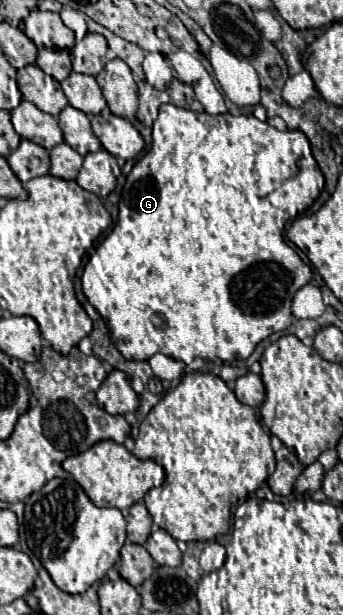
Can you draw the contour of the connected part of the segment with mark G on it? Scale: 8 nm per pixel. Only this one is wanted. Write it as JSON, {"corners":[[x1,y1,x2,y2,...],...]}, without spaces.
{"corners":[[161,104,159,116,153,122,153,146,151,150,133,166,123,186,121,204,119,204,119,218,111,234,105,242,97,248,95,256,89,260,83,272,83,294,87,300,97,308,111,330,111,338,117,350,127,360,149,360,155,354,165,354,173,360,191,364,193,358,215,360,215,356,223,362,245,360,253,354,255,346,271,336,273,332,285,330,293,324,291,302,295,292,311,280,311,268,299,258,299,254,283,240,285,225,297,216,301,216,324,189,325,178,311,154,309,140,299,130,279,132,275,126,257,120,255,116,233,116,233,114,219,114,211,116,207,112,191,112,179,108,175,104]]}

